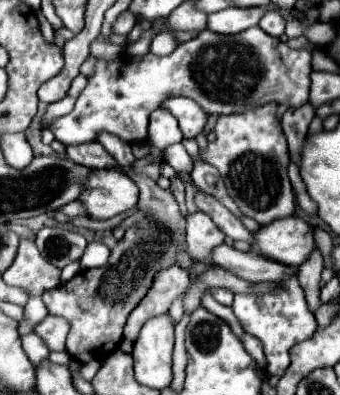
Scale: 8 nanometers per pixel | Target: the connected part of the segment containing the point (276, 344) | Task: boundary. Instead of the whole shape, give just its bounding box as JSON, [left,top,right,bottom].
[232,278,318,376]

